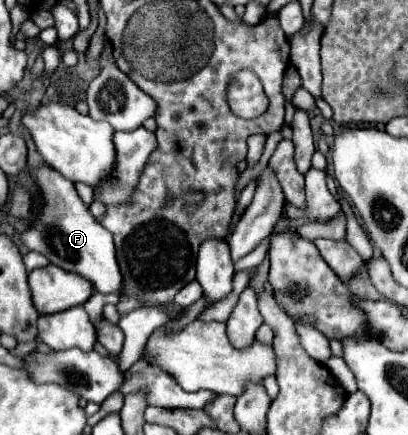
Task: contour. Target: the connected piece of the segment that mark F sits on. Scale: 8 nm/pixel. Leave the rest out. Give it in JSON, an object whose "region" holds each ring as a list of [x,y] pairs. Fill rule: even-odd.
{"region":[[[49,166],[31,168],[31,174],[43,198],[43,206],[37,218],[33,220],[33,224],[25,232],[21,232],[21,242],[27,246],[27,250],[47,256],[51,264],[67,272],[81,274],[93,284],[97,292],[121,294],[123,282],[121,282],[121,272],[119,272],[117,258],[115,258],[111,232],[107,232],[93,218],[93,214],[89,212],[89,206],[83,204],[71,180],[63,178],[57,170]]]}

